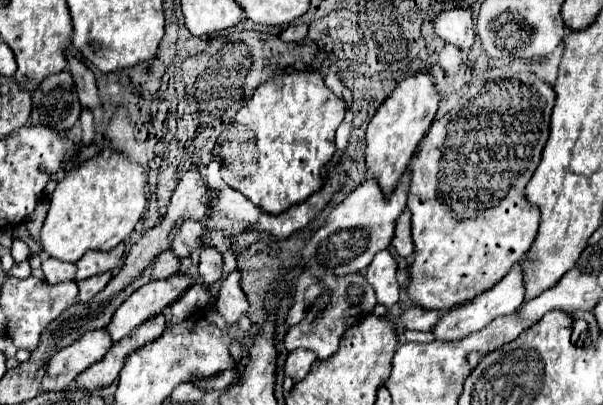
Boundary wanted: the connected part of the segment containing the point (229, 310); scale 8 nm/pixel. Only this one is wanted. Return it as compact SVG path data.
M233 270L223 282L221 282L221 288L219 288L219 298L215 302L215 308L221 312L221 316L229 322L229 324L235 324L239 316L247 314L247 308L249 308L249 302L247 302L247 296L241 288L241 272L239 270Z

